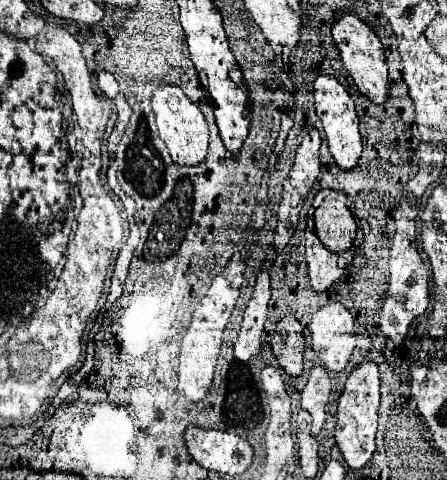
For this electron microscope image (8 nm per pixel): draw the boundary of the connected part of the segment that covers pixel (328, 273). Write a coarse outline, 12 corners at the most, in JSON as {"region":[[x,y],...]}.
{"region":[[306,229],[306,263],[310,285],[328,289],[342,277],[338,253],[328,251]]}

